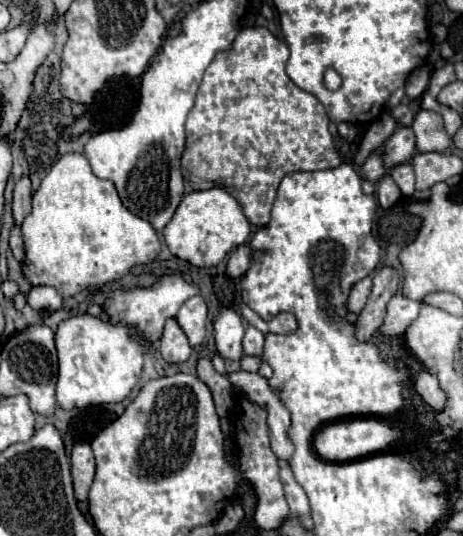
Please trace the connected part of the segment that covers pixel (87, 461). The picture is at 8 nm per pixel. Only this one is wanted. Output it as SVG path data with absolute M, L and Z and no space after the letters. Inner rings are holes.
M75 443L71 451L71 475L75 485L75 497L79 501L87 499L89 487L95 475L95 459L89 443Z

